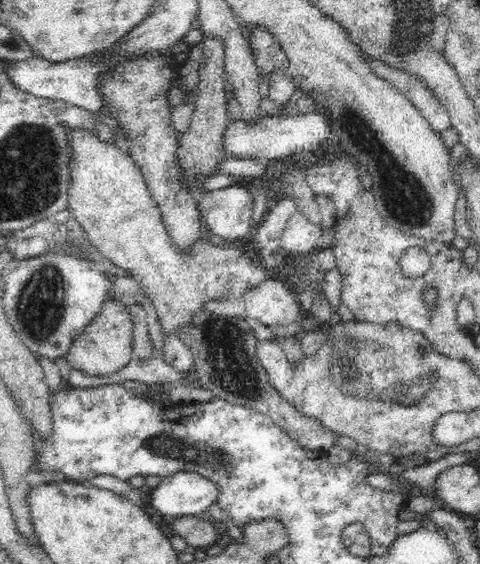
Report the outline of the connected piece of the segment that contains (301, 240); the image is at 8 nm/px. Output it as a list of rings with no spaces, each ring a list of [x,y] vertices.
[[[300,211],[293,212],[286,221],[279,247],[282,254],[302,255],[314,250],[322,229],[310,222],[310,219]]]

